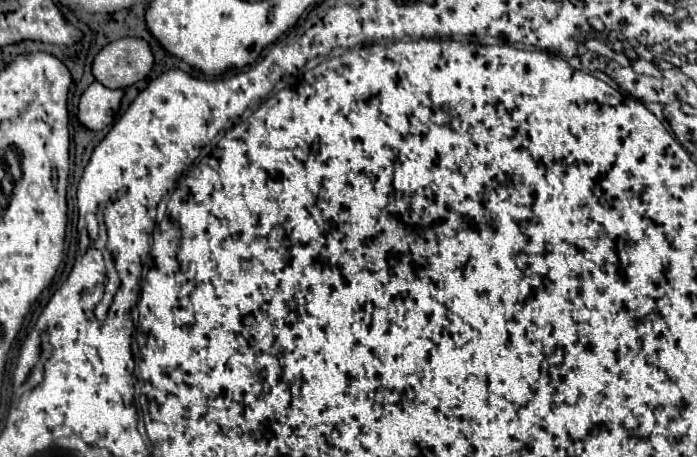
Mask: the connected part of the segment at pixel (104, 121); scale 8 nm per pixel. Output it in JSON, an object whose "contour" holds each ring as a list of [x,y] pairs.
{"contour":[[[91,83],[79,99],[79,123],[89,131],[101,131],[113,123],[115,113],[119,111],[123,91],[107,89],[101,83]]]}

